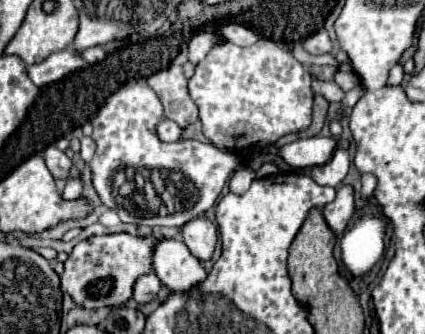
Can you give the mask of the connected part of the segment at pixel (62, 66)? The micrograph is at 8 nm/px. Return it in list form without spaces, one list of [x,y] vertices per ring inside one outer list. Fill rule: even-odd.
[[[65,48],[61,52],[51,54],[49,58],[45,58],[39,64],[27,66],[27,76],[35,82],[35,86],[45,86],[51,82],[61,80],[63,76],[83,68],[83,58],[81,54],[77,54],[73,48]]]

